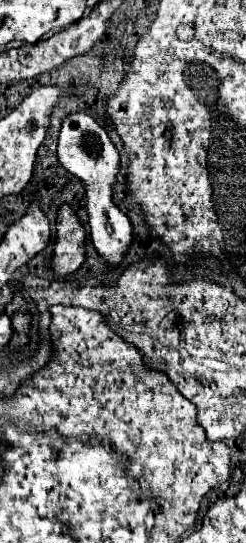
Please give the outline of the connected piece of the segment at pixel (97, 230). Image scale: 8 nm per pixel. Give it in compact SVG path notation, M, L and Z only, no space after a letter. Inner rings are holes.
M86 112L68 114L62 120L60 138L58 138L58 160L60 164L84 182L86 190L86 210L90 216L90 238L98 254L108 264L120 264L132 242L132 226L124 212L112 202L112 188L120 172L120 154L112 144L108 132L96 122L94 116Z

